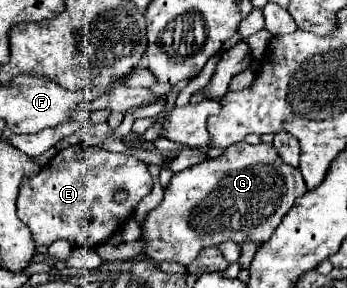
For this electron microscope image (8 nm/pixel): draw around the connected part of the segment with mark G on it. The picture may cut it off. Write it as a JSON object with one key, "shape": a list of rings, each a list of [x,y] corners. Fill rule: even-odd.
{"shape":[[[245,141],[235,143],[227,147],[221,157],[205,159],[173,175],[169,187],[165,189],[163,203],[153,211],[149,211],[149,215],[143,221],[141,235],[147,243],[145,255],[155,259],[155,263],[177,261],[181,265],[189,265],[201,249],[219,245],[221,241],[233,241],[233,243],[255,241],[261,245],[271,237],[271,233],[277,229],[281,219],[289,213],[295,199],[303,197],[305,193],[307,187],[299,169],[287,163],[281,165],[279,153],[275,151],[273,145],[265,145],[265,143],[249,145]]]}

